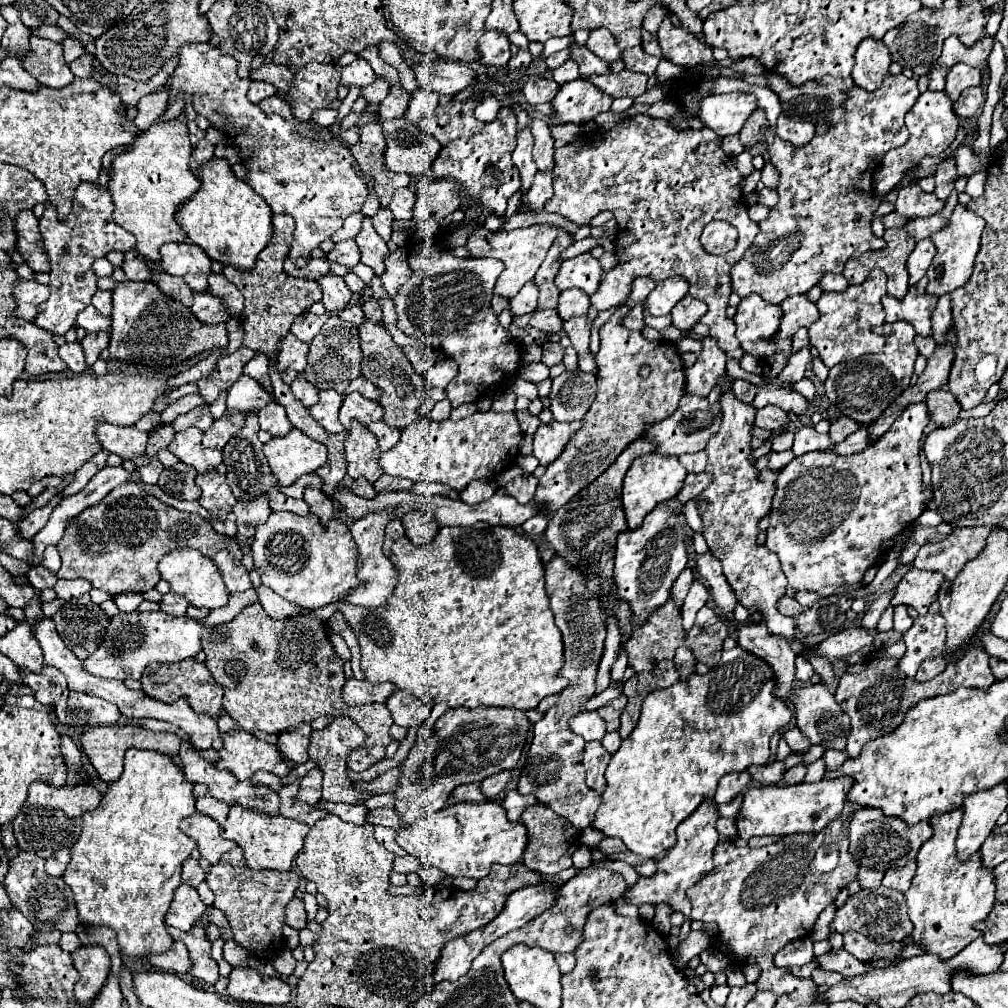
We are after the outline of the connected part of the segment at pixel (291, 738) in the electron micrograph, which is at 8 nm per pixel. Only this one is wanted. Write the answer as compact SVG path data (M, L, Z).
M301 723L301 725L297 725L295 729L281 733L279 751L281 751L285 757L289 757L295 765L305 763L305 761L309 759L309 755L307 755L309 733L311 733L311 727L309 727L307 723Z

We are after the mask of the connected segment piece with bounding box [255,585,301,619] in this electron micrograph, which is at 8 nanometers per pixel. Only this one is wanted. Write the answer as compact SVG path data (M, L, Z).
M259 585L255 591L257 591L257 595L259 595L259 601L261 601L263 609L265 609L271 617L275 617L275 619L293 617L293 615L301 613L301 607L299 607L299 605L293 605L293 603L285 601L283 597L275 595L275 593L273 593L269 587L265 587L265 585Z

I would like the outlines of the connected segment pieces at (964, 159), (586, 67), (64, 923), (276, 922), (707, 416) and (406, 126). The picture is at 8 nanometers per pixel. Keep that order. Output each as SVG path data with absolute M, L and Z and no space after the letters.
M969 145L957 147L957 149L953 151L953 157L955 157L955 161L957 161L957 171L959 171L959 175L971 177L973 173L983 171L981 159L973 153L973 147L969 147Z
M571 43L571 59L575 59L575 63L579 65L581 77L589 77L589 75L601 75L601 73L609 73L609 65L605 61L601 61L597 55L593 55L587 45L577 45Z
M21 851L19 857L15 857L9 863L9 873L7 873L7 895L13 903L15 909L19 909L25 917L29 917L29 921L33 923L33 927L37 931L75 931L79 925L79 917L77 917L77 909L75 909L75 901L73 901L73 893L69 889L69 885L65 885L63 877L55 879L45 871L45 859L33 855L33 853L25 853Z
M239 847L227 851L219 863L211 865L207 885L215 893L215 907L221 909L231 925L233 941L249 951L251 957L273 961L283 949L283 925L285 905L299 887L299 875L295 871L253 871L245 867Z
M683 389L683 397L681 397L675 413L671 417L667 417L665 421L647 429L647 433L643 437L657 443L657 453L679 457L683 453L703 451L707 447L709 437L713 437L719 427L721 427L721 405L709 403L707 399L701 399L695 395L689 395L687 389Z
M393 119L381 123L383 135L387 139L385 165L389 171L403 171L411 177L427 173L441 151L441 143L429 137L419 125L405 119Z

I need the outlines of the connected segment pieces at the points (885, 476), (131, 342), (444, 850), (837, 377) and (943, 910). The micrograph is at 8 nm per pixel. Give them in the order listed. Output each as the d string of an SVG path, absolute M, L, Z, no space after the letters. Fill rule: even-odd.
M913 403L895 419L889 431L861 453L841 457L837 453L815 451L795 457L779 475L773 509L769 513L771 527L767 529L767 549L777 553L781 569L795 591L815 591L821 597L835 595L845 585L863 581L863 573L875 559L893 549L897 533L907 529L923 511L925 503L933 497L921 483L919 439L929 423L927 403Z
M139 281L119 283L117 289L113 291L113 313L111 313L111 317L113 317L113 331L111 331L111 341L109 341L111 359L141 365L141 367L147 367L147 369L163 371L163 369L187 363L191 357L195 357L203 351L227 347L225 323L205 325L205 323L197 321L197 317L191 313L189 307L179 305L179 301L173 301L171 297L165 297L165 293L161 293L161 289L155 283L139 283Z
M487 799L487 801L481 801L481 803L457 801L457 803L451 803L451 805L443 807L441 811L435 811L435 813L431 813L427 817L417 819L409 827L397 829L395 841L409 855L417 857L423 867L429 867L429 865L437 867L449 877L483 879L489 873L489 865L493 865L493 863L517 863L521 859L521 853L525 851L525 845L527 845L527 831L523 829L521 823L511 823L507 819L505 809L493 799Z
M897 321L891 325L885 323L881 327L881 335L885 335L885 347L881 353L861 355L859 359L839 363L829 371L829 377L825 381L825 395L829 403L841 415L855 419L861 425L873 423L885 411L885 407L889 407L899 397L899 393L903 393L909 387L913 363L919 355L913 343L915 329L905 321Z
M961 807L949 813L937 813L929 823L933 827L933 837L925 841L917 853L917 873L905 893L909 917L915 925L913 941L927 953L937 953L941 959L953 957L957 951L965 949L981 933L973 929L975 923L983 921L995 903L995 881L993 869L987 869L981 861L981 853L973 853L969 861L957 859L955 839L961 827Z

